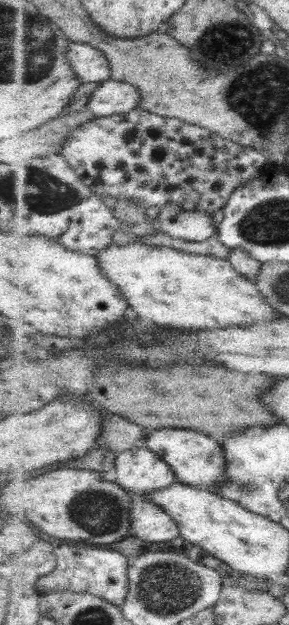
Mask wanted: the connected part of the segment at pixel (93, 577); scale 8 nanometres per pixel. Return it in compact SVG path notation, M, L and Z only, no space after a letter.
M88 544L59 545L55 549L58 563L56 569L39 579L41 593L51 591L51 588L85 592L100 596L105 600L121 607L128 598L130 591L128 570L131 560L114 549L96 548Z

